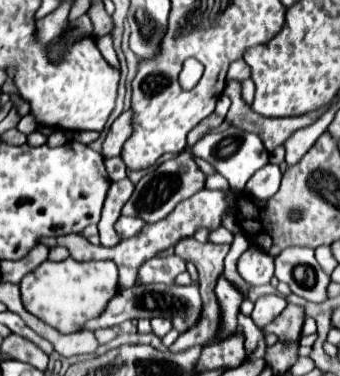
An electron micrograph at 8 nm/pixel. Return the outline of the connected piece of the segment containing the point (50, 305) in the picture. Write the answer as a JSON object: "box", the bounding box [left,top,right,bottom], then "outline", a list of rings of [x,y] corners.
{"box":[21,259,117,333],"outline":[[[65,259],[59,263],[43,261],[31,275],[23,277],[21,297],[29,313],[55,327],[61,333],[75,333],[79,327],[99,315],[107,299],[117,291],[117,267],[111,261],[75,261]]]}

